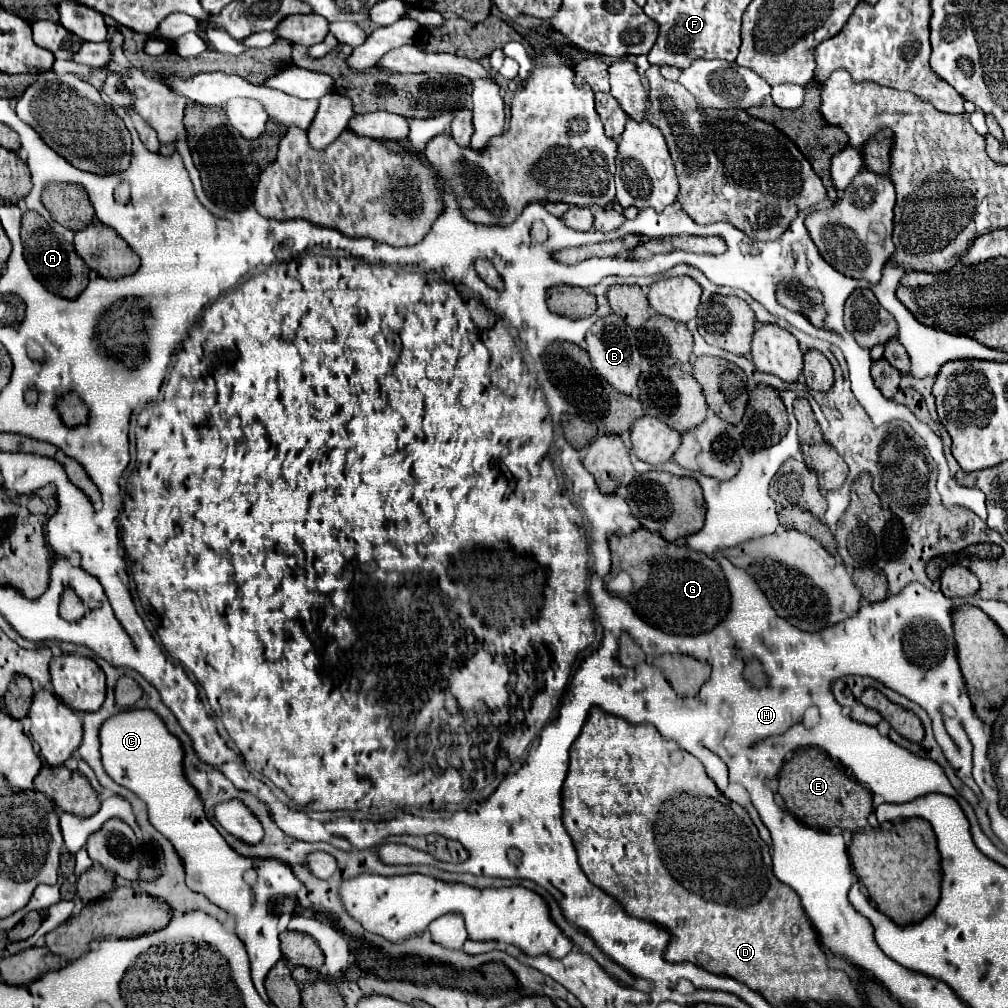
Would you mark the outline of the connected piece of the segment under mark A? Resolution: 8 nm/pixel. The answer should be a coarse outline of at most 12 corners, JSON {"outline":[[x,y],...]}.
{"outline":[[40,214],[22,216],[24,258],[52,294],[74,300],[90,268]]}

